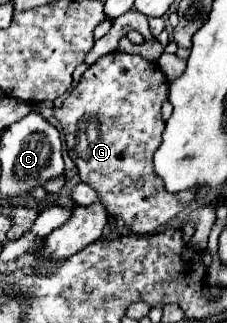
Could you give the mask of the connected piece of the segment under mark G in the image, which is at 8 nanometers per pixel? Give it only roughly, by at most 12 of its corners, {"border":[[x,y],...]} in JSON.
{"border":[[113,51],[53,113],[81,181],[135,235],[195,199],[153,171],[169,81]]}

